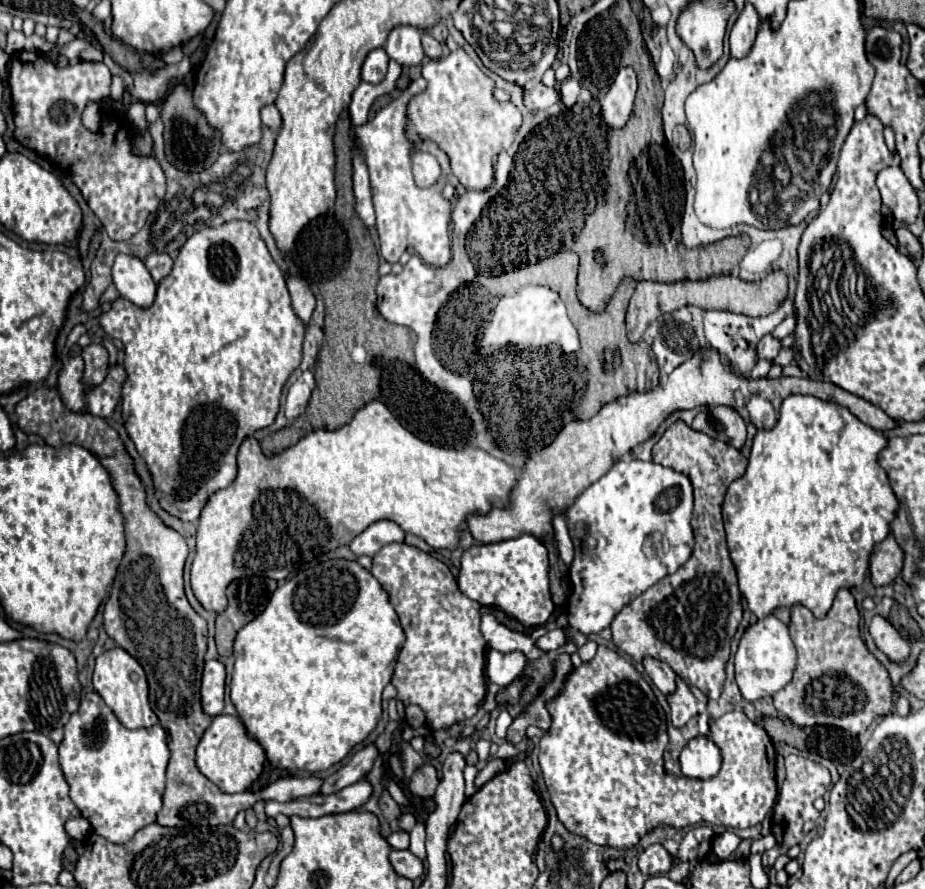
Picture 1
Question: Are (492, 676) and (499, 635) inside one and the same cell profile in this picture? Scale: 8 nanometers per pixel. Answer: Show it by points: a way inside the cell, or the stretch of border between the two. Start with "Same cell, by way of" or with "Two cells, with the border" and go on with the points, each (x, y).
Two cells, with the border (487, 650), (493, 649), (503, 654), (522, 652), (522, 655), (525, 655), (527, 666)

